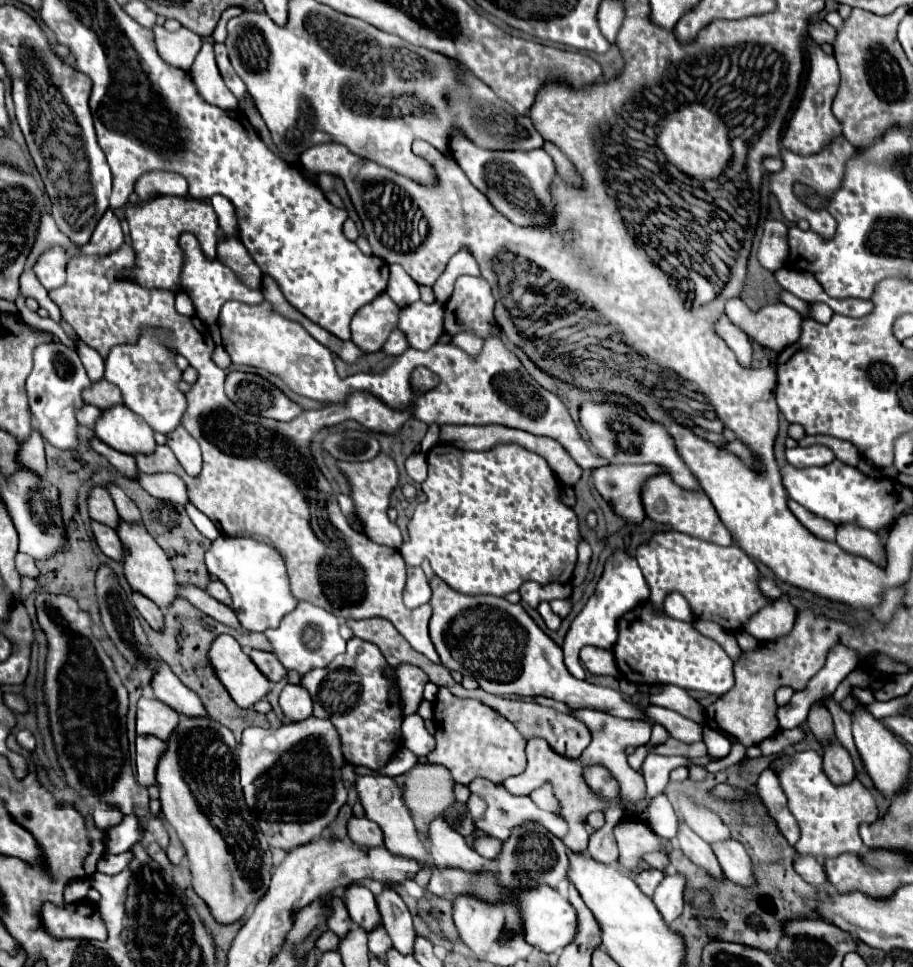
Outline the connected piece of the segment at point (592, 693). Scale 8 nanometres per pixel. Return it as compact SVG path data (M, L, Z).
M432 577L430 587L432 587L430 605L434 611L430 619L430 639L446 669L474 677L484 691L494 695L512 695L512 693L524 697L542 695L562 701L572 709L596 709L624 719L644 719L640 707L626 703L618 691L610 687L598 687L588 681L572 677L572 673L564 665L562 649L534 623L534 619L526 613L526 609L520 603L512 605L504 597L494 597L494 595L462 595L458 591L452 591L440 577Z

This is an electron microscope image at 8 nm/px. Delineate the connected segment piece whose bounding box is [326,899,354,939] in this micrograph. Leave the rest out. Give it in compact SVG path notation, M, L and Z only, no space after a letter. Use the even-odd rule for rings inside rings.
M332 899L332 909L334 909L334 913L326 923L328 923L330 931L334 931L342 939L344 935L348 935L348 931L352 931L354 923L346 911L346 905L340 899Z

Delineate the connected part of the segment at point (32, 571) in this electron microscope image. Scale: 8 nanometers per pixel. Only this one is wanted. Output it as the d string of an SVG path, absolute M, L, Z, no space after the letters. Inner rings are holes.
M18 553L16 555L16 571L22 575L22 577L36 577L38 575L38 569L34 565L34 559L24 555L24 553Z

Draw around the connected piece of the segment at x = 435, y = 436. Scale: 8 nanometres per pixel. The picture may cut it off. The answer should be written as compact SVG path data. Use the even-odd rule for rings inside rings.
M429 425L427 433L420 444L421 452L428 453L438 441L440 441L440 427Z

